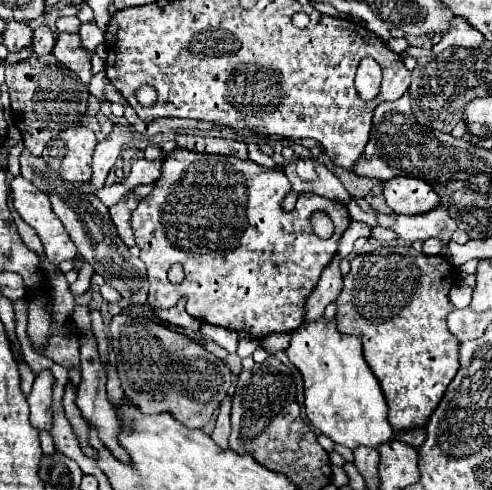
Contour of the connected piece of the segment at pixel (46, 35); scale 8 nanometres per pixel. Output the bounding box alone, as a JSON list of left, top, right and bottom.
[32,24,54,54]

